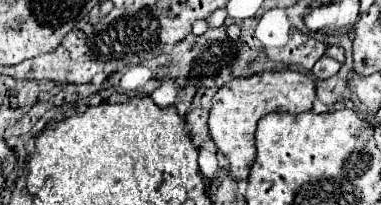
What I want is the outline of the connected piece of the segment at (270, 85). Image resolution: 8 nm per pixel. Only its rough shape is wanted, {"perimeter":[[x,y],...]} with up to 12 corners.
{"perimeter":[[294,72],[232,78],[212,98],[208,130],[246,180],[254,132],[272,112],[312,110],[314,80]]}

